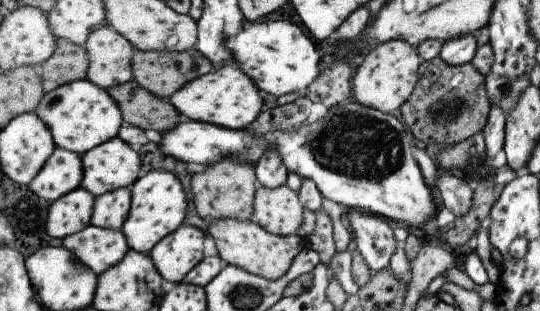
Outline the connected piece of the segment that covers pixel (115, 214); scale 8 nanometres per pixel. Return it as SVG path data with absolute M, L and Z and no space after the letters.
M120 187L94 197L90 225L120 229L124 219L127 217L129 202L129 187Z

